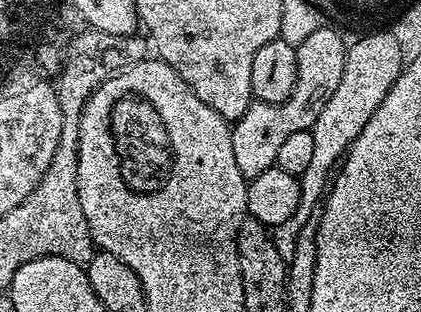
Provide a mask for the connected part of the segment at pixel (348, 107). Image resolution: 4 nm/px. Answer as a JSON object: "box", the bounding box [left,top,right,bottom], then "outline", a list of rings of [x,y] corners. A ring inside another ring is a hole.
{"box":[272,28,404,260],"outline":[[[378,28],[375,34],[366,34],[347,45],[340,84],[336,87],[336,92],[332,92],[328,104],[324,104],[320,116],[316,116],[316,124],[309,130],[313,155],[308,169],[298,179],[300,204],[296,212],[284,220],[284,224],[273,227],[272,230],[276,252],[280,252],[282,258],[289,260],[292,252],[296,252],[296,236],[300,236],[300,228],[304,228],[304,224],[308,224],[308,216],[319,209],[340,159],[350,149],[356,136],[360,136],[364,124],[372,120],[372,112],[376,112],[384,96],[388,96],[394,81],[402,75],[403,65],[404,59],[398,53],[398,45],[395,45],[394,38],[387,37],[386,28]]]}

